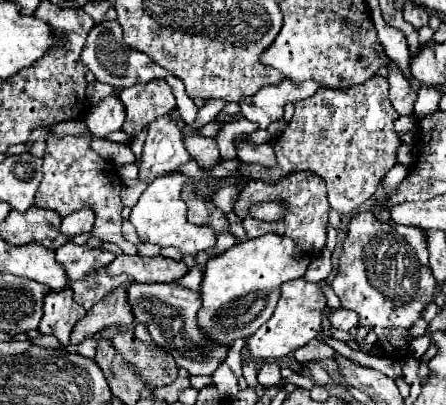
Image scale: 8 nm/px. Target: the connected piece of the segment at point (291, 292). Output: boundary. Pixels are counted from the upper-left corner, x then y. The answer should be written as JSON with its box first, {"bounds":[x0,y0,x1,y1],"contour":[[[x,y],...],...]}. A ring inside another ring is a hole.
{"bounds":[246,278,326,360],"contour":[[[304,278],[286,282],[282,286],[282,296],[278,300],[274,316],[246,340],[250,356],[256,360],[274,360],[274,358],[288,356],[296,348],[308,344],[322,330],[324,308],[326,308],[326,298],[320,290],[320,284],[306,282]]]}

